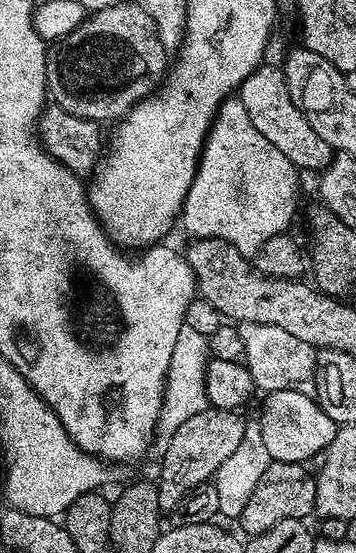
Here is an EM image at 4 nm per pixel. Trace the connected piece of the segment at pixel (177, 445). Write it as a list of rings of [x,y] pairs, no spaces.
[[[209,407],[201,411],[201,415],[193,415],[193,419],[181,423],[181,427],[177,427],[177,431],[166,438],[167,450],[163,453],[163,462],[159,465],[157,476],[160,510],[174,511],[186,493],[201,483],[211,481],[217,467],[221,467],[221,463],[225,463],[225,459],[237,451],[247,430],[245,421],[239,416],[238,412],[229,409]]]

